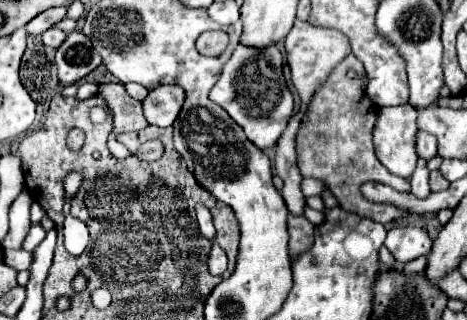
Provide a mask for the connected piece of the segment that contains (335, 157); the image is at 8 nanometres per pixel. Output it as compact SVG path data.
M353 54L347 56L333 70L329 80L323 84L323 88L315 94L313 102L309 104L309 112L305 114L303 124L297 132L297 166L303 178L319 178L327 182L329 190L335 194L343 210L371 218L379 224L389 224L393 218L403 216L405 212L401 212L395 206L373 204L365 200L363 195L359 194L359 186L367 180L375 180L381 184L389 184L395 190L409 190L409 180L391 174L377 160L371 142L371 130L375 126L377 108L373 106L369 96L363 94L363 90L359 88L359 80L347 78L347 70L355 70L357 74L363 74L363 64Z

